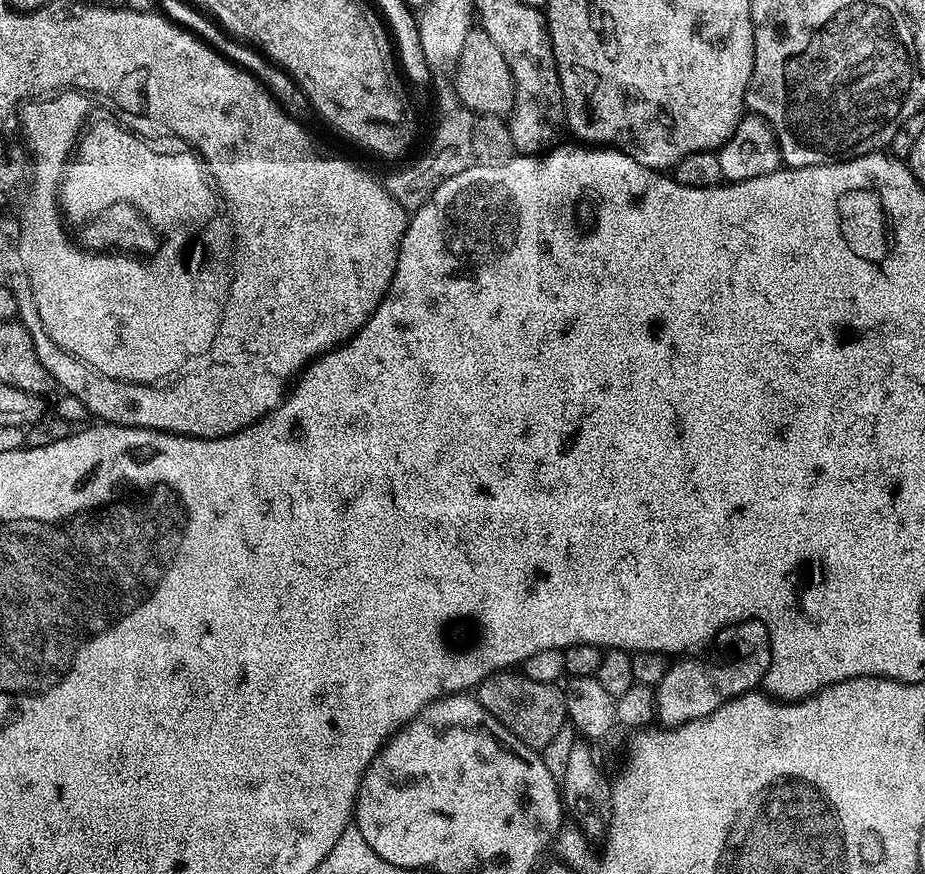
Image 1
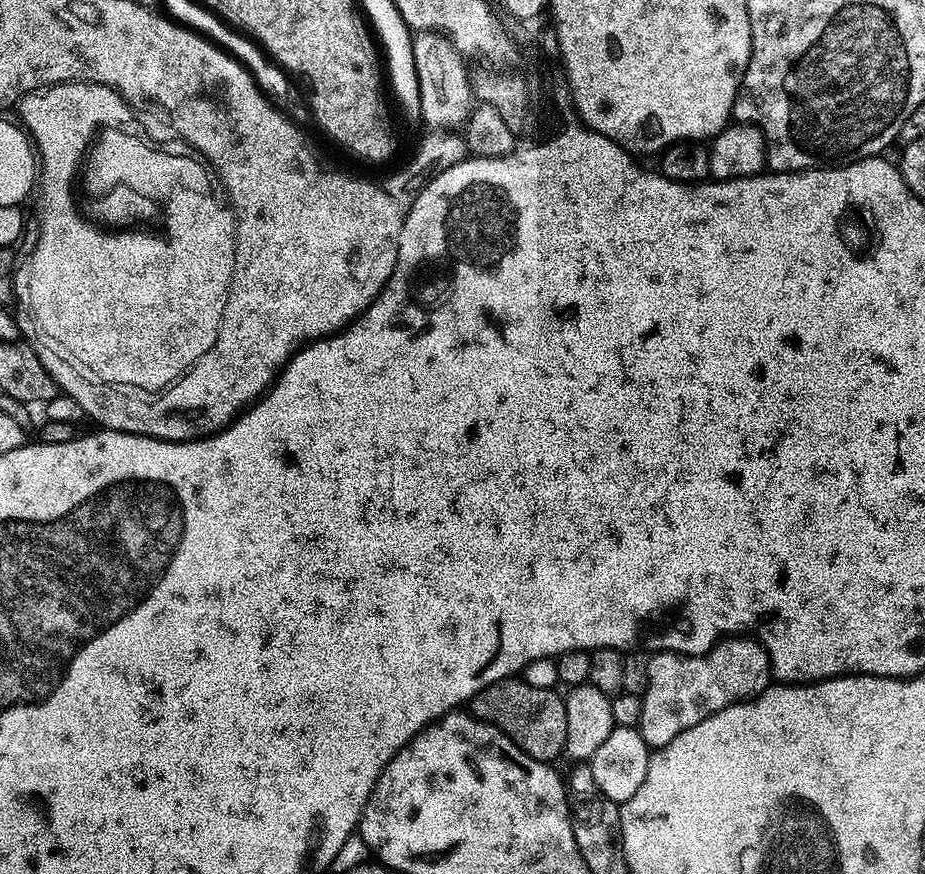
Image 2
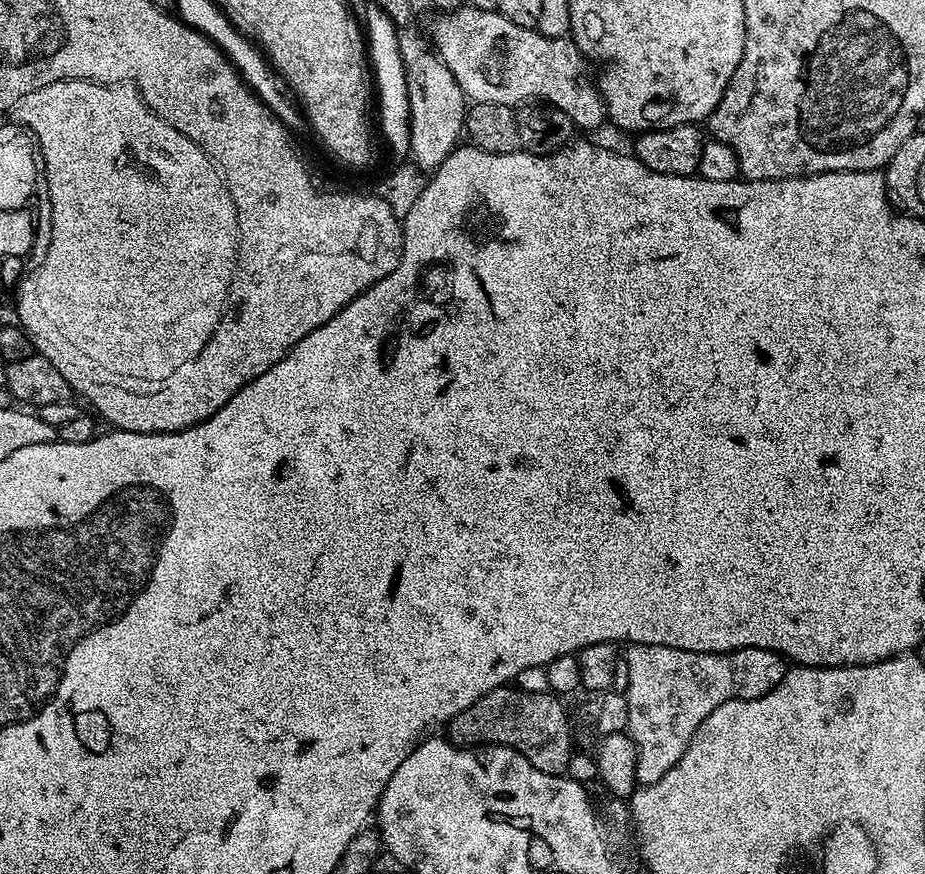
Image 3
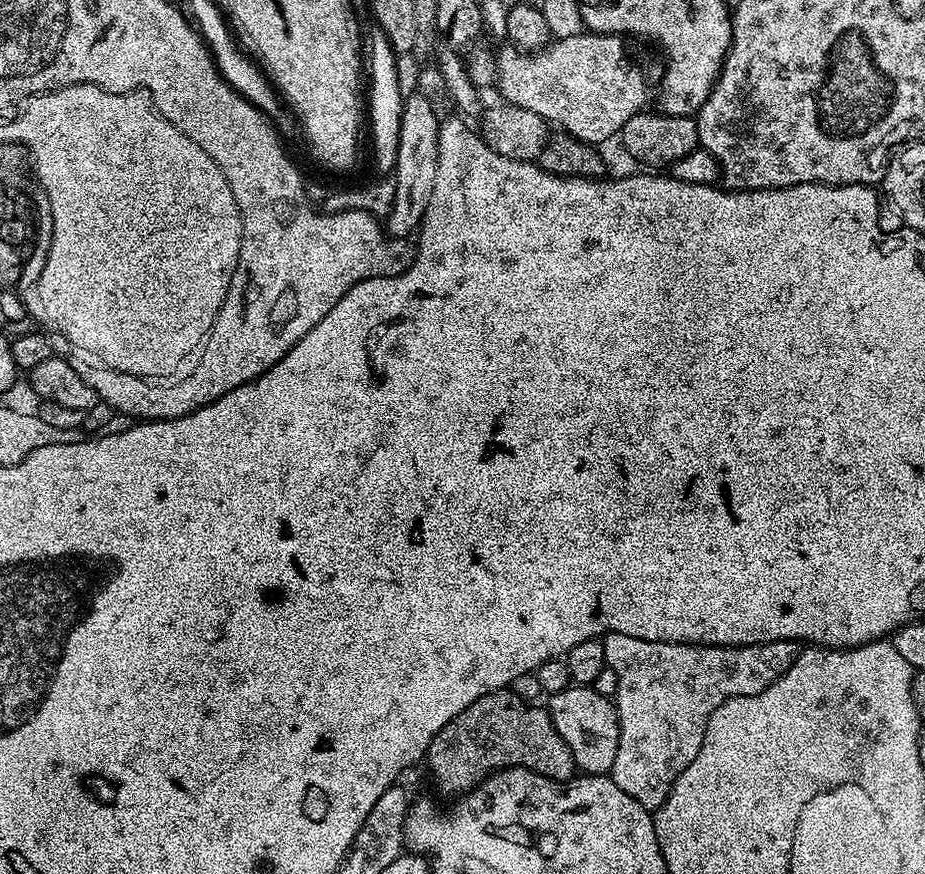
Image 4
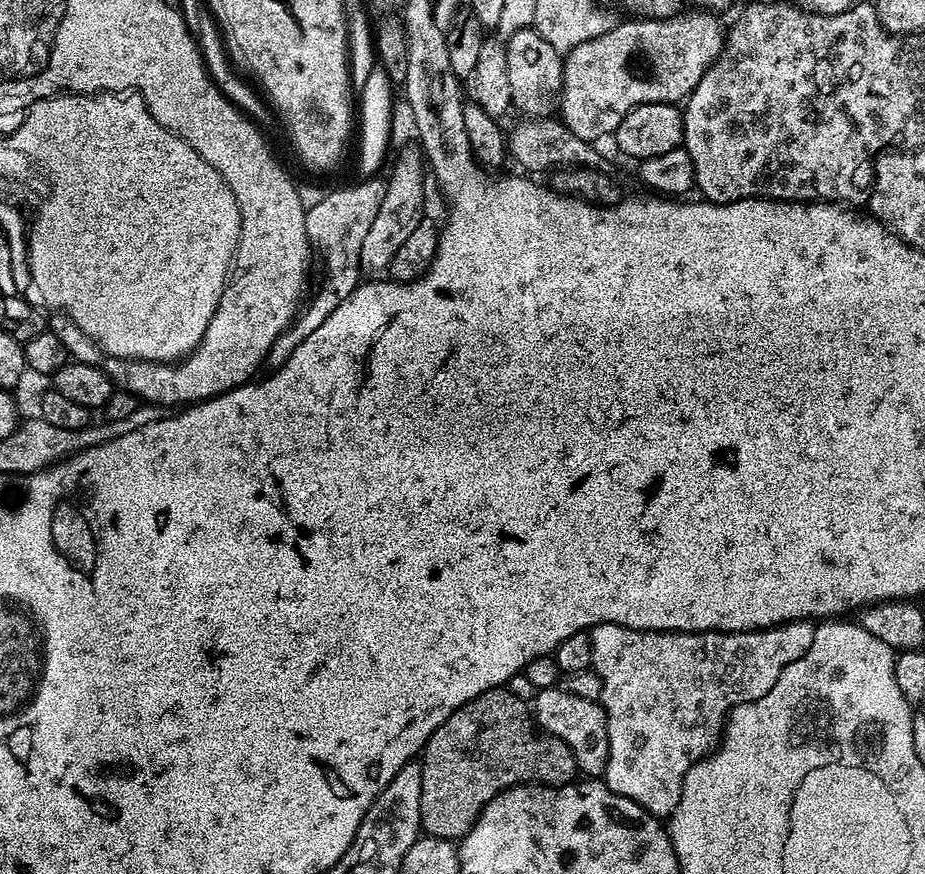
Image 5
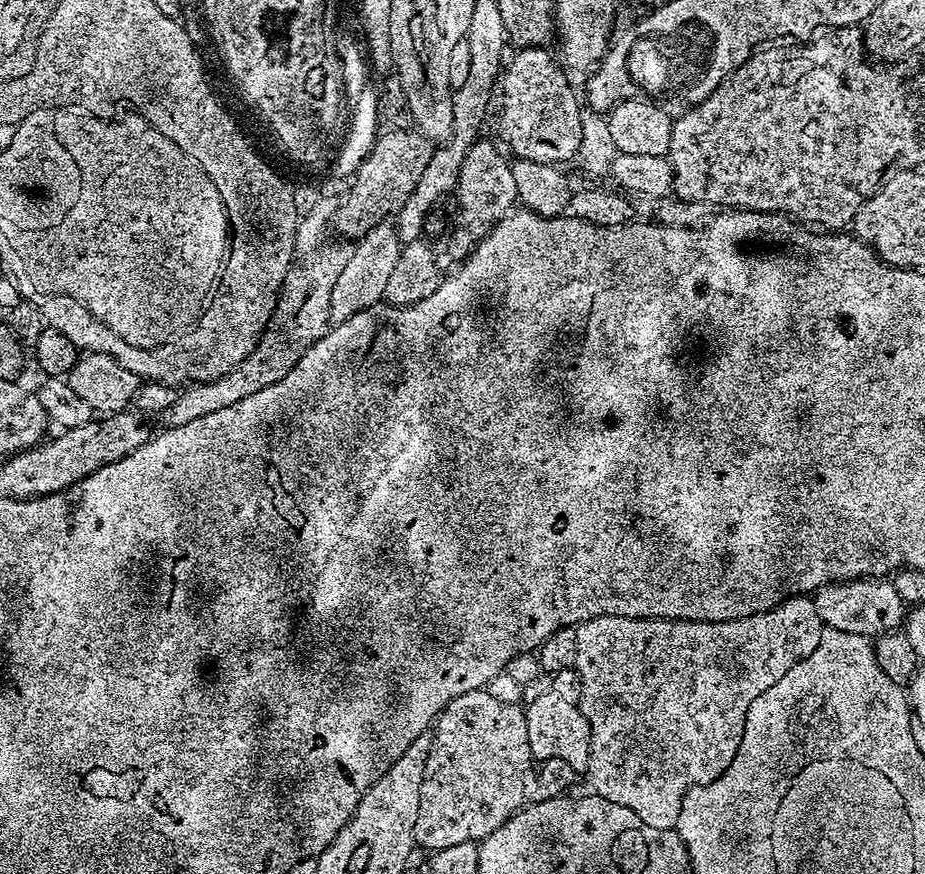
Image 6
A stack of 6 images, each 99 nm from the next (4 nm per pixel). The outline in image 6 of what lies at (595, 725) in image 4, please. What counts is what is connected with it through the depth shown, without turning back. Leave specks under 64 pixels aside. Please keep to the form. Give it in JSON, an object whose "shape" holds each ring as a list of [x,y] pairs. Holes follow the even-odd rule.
{"shape":[[[545,690],[538,694],[538,698],[527,701],[524,713],[530,750],[537,762],[562,758],[562,762],[568,763],[576,773],[587,773],[592,757],[592,730],[579,704],[566,702],[566,698],[562,698],[557,692]]]}

